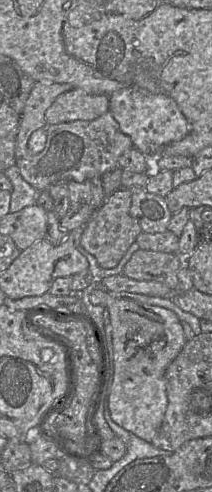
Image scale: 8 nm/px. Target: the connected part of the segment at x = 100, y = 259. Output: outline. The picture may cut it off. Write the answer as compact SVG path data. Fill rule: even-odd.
M121 187L106 197L105 202L98 208L83 227L80 238L81 246L93 255L99 266L105 269L118 265L132 243L142 232L138 221L130 216L132 193L130 189Z

